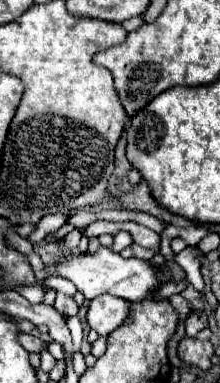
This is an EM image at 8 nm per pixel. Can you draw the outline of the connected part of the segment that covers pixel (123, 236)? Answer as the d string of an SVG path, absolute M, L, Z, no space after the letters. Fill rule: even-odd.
M118 231L116 235L112 235L114 237L114 243L112 243L112 251L114 253L120 253L122 249L126 249L126 247L130 247L134 241L132 241L132 235L128 233L128 231Z

